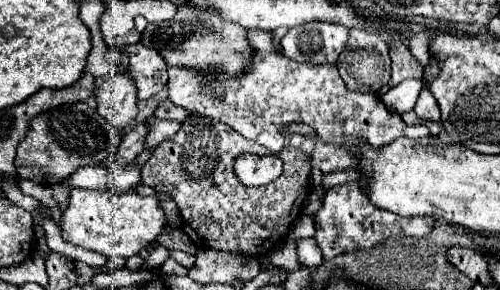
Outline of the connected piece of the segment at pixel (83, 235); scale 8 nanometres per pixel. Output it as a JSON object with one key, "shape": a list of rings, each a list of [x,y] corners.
{"shape":[[[78,189],[78,191],[70,191],[70,199],[68,199],[68,207],[62,211],[62,237],[66,241],[70,241],[72,245],[102,253],[106,257],[132,257],[138,255],[140,249],[144,249],[148,243],[152,243],[164,229],[166,225],[166,217],[164,211],[160,207],[160,201],[156,197],[140,197],[136,191],[128,191],[128,193],[114,193],[114,191],[90,191],[90,189]]]}

